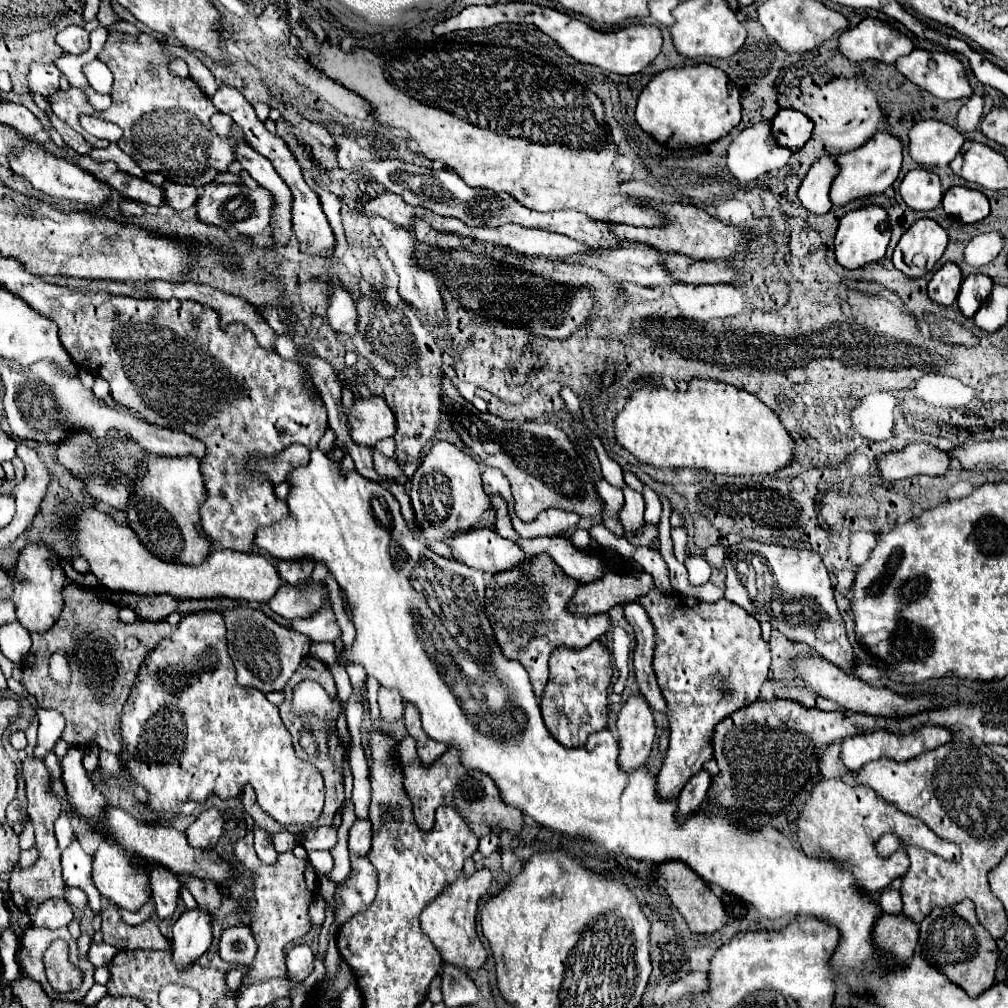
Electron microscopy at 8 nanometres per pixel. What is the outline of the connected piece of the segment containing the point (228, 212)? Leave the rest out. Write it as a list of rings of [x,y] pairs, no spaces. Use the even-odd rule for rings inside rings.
[[[205,184],[203,192],[199,194],[199,200],[195,202],[197,218],[201,222],[207,222],[211,226],[219,226],[227,232],[235,232],[241,236],[255,236],[269,230],[271,220],[271,208],[273,198],[265,188],[247,188],[245,184]]]

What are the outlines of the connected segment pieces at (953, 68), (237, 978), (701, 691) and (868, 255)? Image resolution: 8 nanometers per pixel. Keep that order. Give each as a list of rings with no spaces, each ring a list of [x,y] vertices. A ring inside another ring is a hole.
[[[915,48],[911,54],[901,56],[897,60],[895,68],[903,76],[907,76],[907,80],[911,80],[913,84],[927,90],[929,94],[933,94],[939,100],[959,100],[959,98],[969,98],[971,96],[971,86],[967,82],[965,68],[957,60],[957,56],[953,56],[949,52],[927,52],[927,50]]]
[[[235,968],[235,970],[227,972],[227,986],[229,986],[229,990],[233,990],[233,992],[239,990],[245,974],[247,974],[247,968]]]
[[[655,590],[643,594],[637,602],[647,608],[655,624],[653,668],[667,702],[671,728],[671,742],[657,774],[657,788],[661,796],[675,800],[687,780],[713,758],[711,732],[715,724],[759,698],[771,654],[769,644],[761,636],[759,622],[725,598],[707,604],[677,592],[661,594]]]
[[[865,206],[859,210],[851,210],[839,220],[839,230],[835,236],[835,260],[847,270],[857,270],[869,262],[879,262],[885,256],[889,238],[891,230],[887,224],[887,212],[883,212],[883,208]]]

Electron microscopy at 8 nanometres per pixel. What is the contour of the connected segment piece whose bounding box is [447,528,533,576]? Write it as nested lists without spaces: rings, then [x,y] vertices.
[[[473,528],[461,536],[449,536],[447,544],[459,562],[493,576],[513,570],[525,560],[533,558],[525,554],[513,540],[505,540],[489,528]]]

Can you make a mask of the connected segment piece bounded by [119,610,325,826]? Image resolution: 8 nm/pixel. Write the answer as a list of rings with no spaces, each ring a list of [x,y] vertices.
[[[193,612],[183,616],[175,632],[153,648],[139,668],[135,686],[121,712],[121,740],[123,768],[131,772],[135,782],[149,794],[149,816],[145,822],[155,824],[175,820],[179,806],[195,800],[205,802],[209,796],[223,800],[237,798],[245,784],[251,784],[259,806],[275,818],[279,824],[313,824],[323,810],[323,776],[313,766],[297,758],[291,744],[291,734],[279,718],[277,706],[273,706],[263,692],[245,688],[235,680],[235,668],[227,652],[225,622],[219,612]]]

